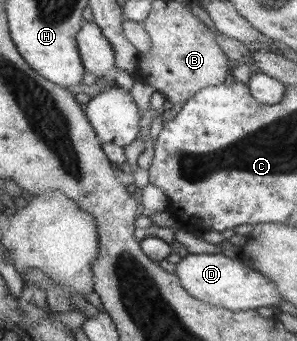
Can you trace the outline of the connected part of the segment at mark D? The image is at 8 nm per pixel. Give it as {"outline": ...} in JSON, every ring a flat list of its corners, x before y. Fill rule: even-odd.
{"outline":[[186,254,180,257,173,271,178,276,180,286,192,298,202,300,206,304,222,307,237,312,256,310,257,307,278,307,280,294,274,284,264,274,260,274,250,262,240,259,232,260,224,254]]}

